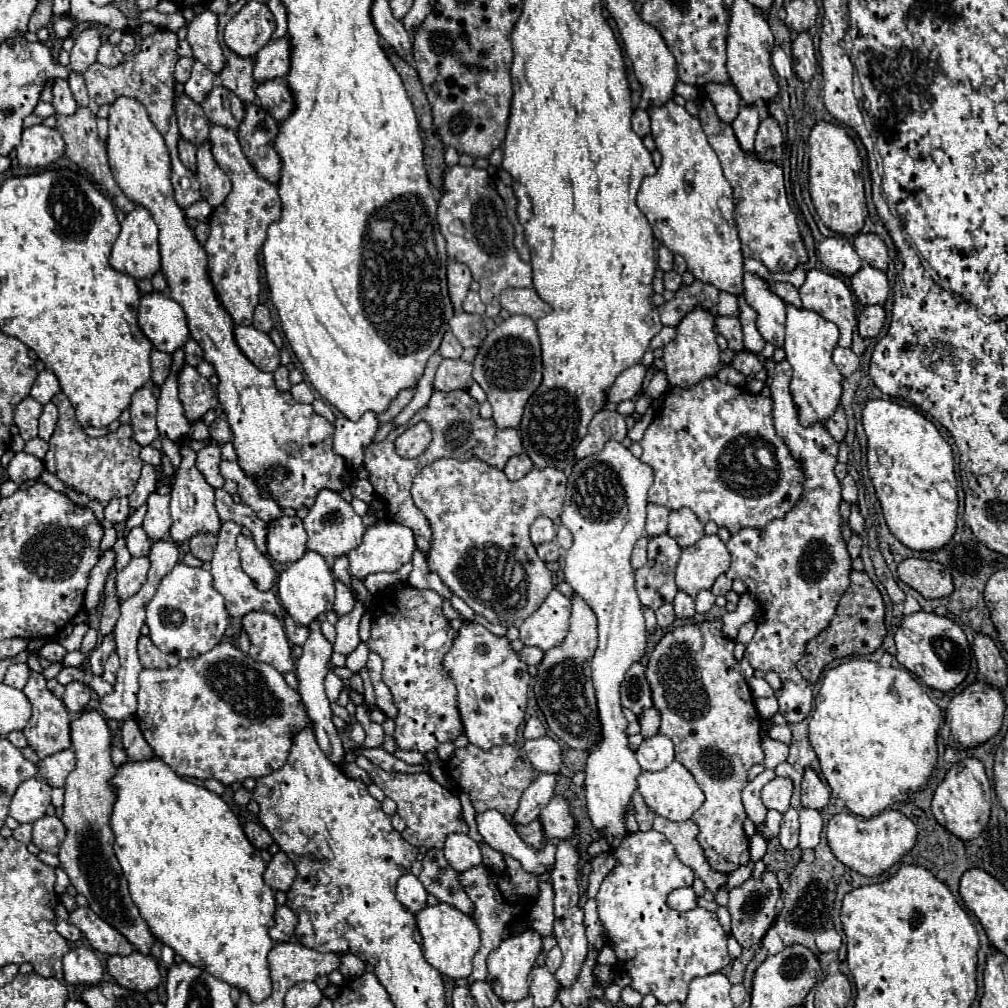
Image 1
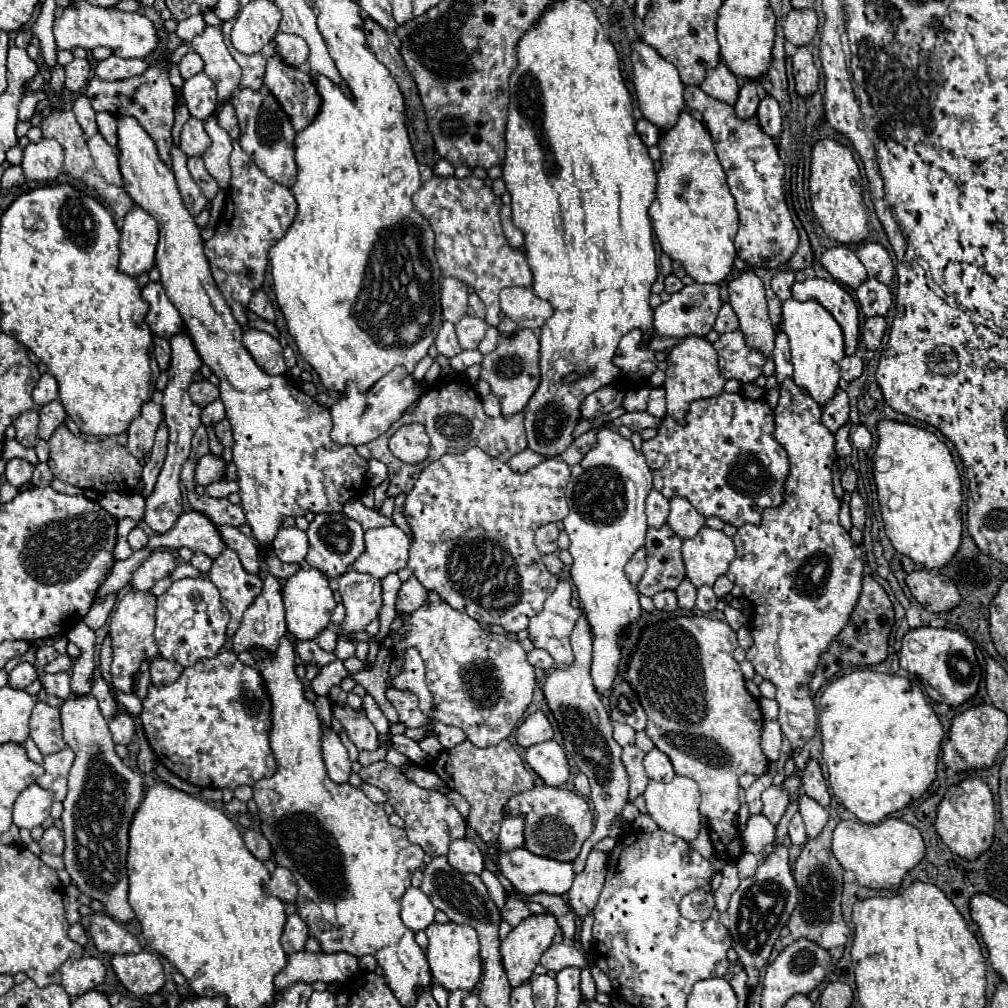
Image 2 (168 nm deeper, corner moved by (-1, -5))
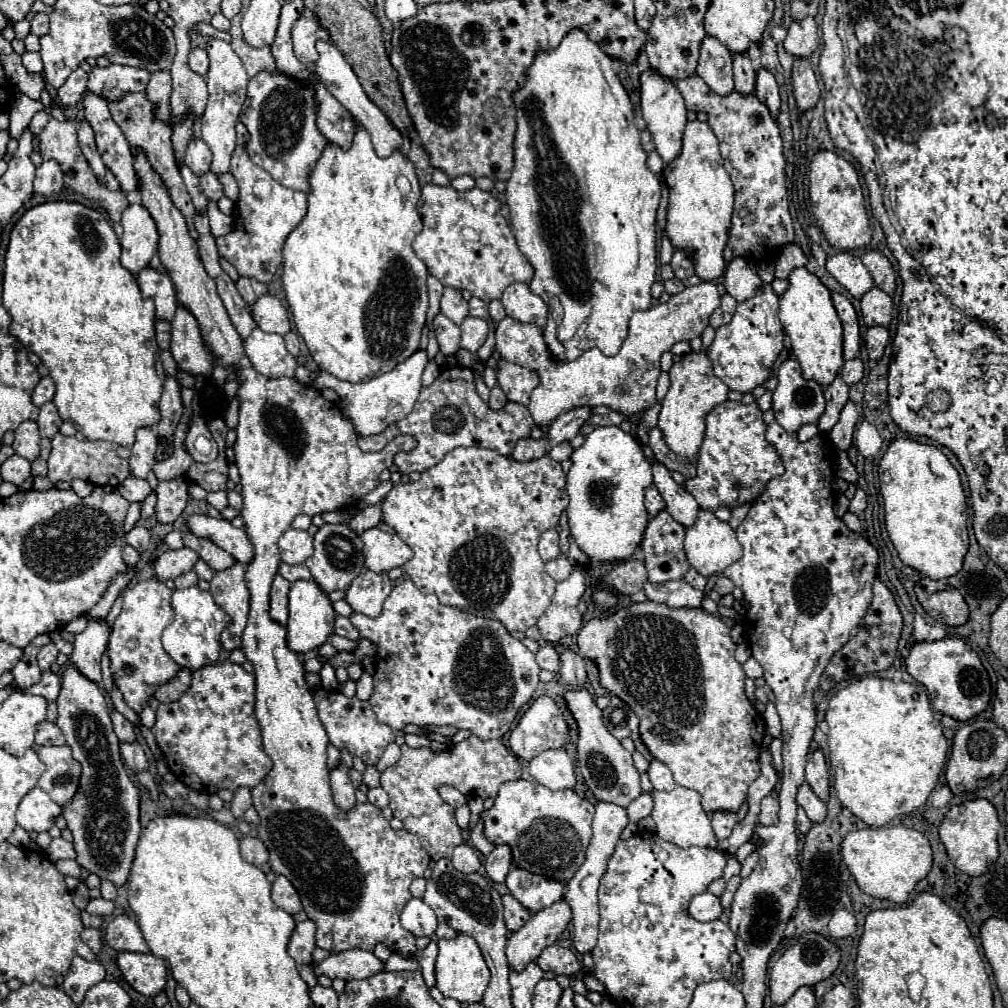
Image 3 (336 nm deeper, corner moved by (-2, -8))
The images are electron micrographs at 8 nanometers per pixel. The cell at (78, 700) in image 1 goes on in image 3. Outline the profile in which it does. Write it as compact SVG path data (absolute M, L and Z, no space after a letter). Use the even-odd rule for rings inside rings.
M90 621L88 627L76 635L74 641L74 651L70 655L70 665L76 667L86 679L100 683L102 675L100 675L100 657L106 649L108 643L108 627L106 623L96 623Z

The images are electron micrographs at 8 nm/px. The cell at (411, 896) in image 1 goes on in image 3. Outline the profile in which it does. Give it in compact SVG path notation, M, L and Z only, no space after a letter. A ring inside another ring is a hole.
M412 897L406 903L406 907L400 915L400 923L412 935L416 935L416 937L424 935L424 937L430 937L430 939L434 937L434 931L438 927L436 913L422 899L416 899L416 897Z

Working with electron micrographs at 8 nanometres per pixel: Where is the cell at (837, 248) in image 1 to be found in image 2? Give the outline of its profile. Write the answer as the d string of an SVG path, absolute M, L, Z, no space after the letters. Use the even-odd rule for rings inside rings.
M833 246L821 258L823 268L837 280L857 290L867 280L867 270L859 262L857 254L847 246Z

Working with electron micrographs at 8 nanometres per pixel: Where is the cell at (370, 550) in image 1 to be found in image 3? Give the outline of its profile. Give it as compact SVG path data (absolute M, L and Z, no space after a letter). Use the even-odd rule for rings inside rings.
M374 527L360 537L364 541L362 553L366 553L364 565L374 573L388 573L394 567L404 567L404 563L412 559L412 549L396 533L386 533Z

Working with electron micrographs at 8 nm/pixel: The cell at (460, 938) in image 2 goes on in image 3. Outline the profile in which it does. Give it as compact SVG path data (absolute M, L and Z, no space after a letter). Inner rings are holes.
M458 933L454 939L438 939L438 957L436 957L436 987L444 997L452 997L462 1005L482 1001L484 991L490 981L490 971L480 953L478 943L470 935Z

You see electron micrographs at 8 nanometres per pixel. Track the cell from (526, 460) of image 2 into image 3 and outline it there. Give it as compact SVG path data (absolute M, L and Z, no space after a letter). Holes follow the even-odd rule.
M520 439L514 447L514 453L512 453L512 459L518 461L518 463L526 463L526 461L532 461L532 459L540 459L548 453L548 441L546 439Z

